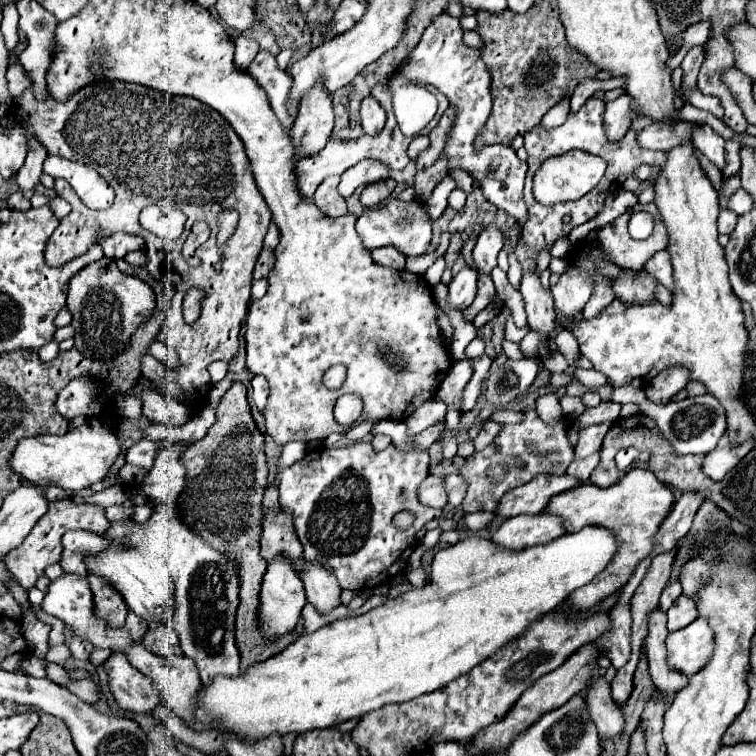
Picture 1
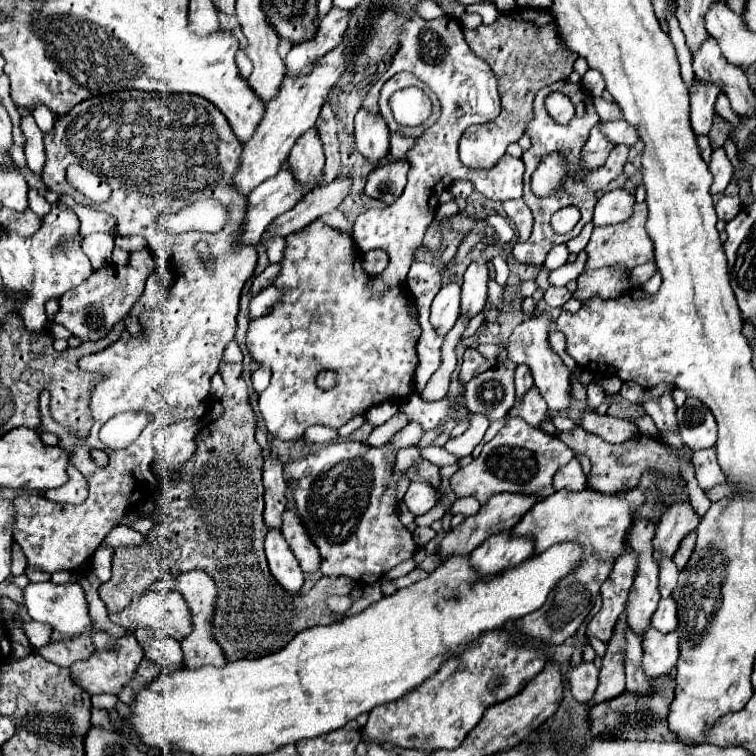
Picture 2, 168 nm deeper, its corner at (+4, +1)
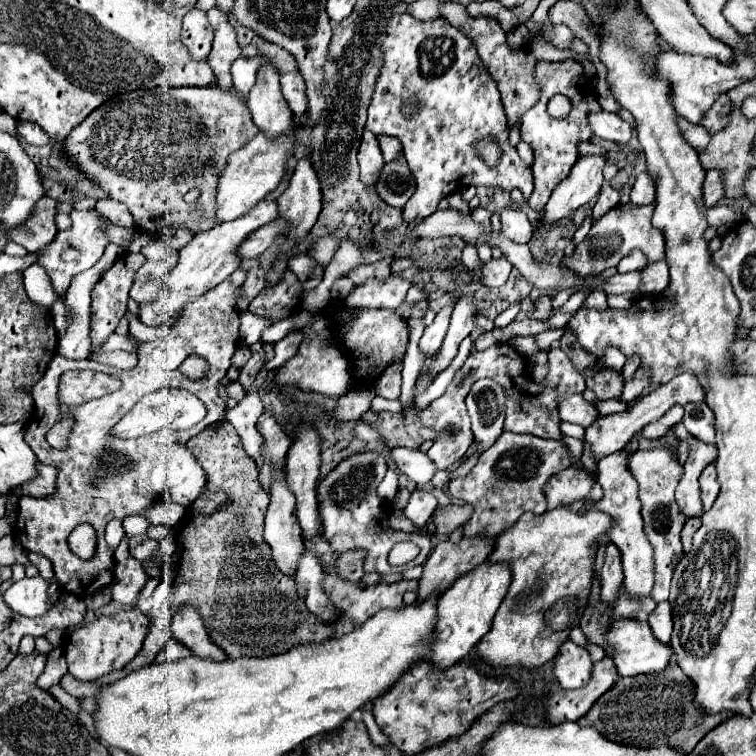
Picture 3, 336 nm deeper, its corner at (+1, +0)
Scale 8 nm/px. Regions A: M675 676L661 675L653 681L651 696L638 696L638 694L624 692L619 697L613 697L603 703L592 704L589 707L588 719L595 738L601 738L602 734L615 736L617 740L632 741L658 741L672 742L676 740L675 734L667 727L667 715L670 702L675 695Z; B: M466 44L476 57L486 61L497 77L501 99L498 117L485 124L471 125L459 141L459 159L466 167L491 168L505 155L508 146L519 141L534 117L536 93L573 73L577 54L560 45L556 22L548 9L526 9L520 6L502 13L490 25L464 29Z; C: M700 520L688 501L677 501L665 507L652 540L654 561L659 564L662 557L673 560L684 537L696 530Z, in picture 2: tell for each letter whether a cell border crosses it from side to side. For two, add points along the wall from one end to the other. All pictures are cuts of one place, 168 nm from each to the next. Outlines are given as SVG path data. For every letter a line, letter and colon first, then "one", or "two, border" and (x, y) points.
A: one
B: one
C: one

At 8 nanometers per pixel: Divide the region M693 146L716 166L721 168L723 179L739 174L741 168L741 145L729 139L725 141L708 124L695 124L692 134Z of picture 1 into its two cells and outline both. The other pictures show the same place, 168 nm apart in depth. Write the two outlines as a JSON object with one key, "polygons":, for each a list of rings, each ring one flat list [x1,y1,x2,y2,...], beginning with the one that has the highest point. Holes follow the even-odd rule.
{"polygons":[[[695,124,692,134,693,146,716,166,725,165,725,139,719,136,708,124]],[[729,139,725,141,725,165,721,169,723,179,739,174,741,168,741,145]]]}

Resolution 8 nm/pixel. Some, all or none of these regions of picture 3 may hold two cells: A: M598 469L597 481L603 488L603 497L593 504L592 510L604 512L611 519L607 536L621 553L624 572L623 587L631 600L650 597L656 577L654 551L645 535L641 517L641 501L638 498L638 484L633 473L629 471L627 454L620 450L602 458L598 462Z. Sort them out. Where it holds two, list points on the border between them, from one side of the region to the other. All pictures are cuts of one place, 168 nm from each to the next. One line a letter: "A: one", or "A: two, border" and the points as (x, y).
A: one

